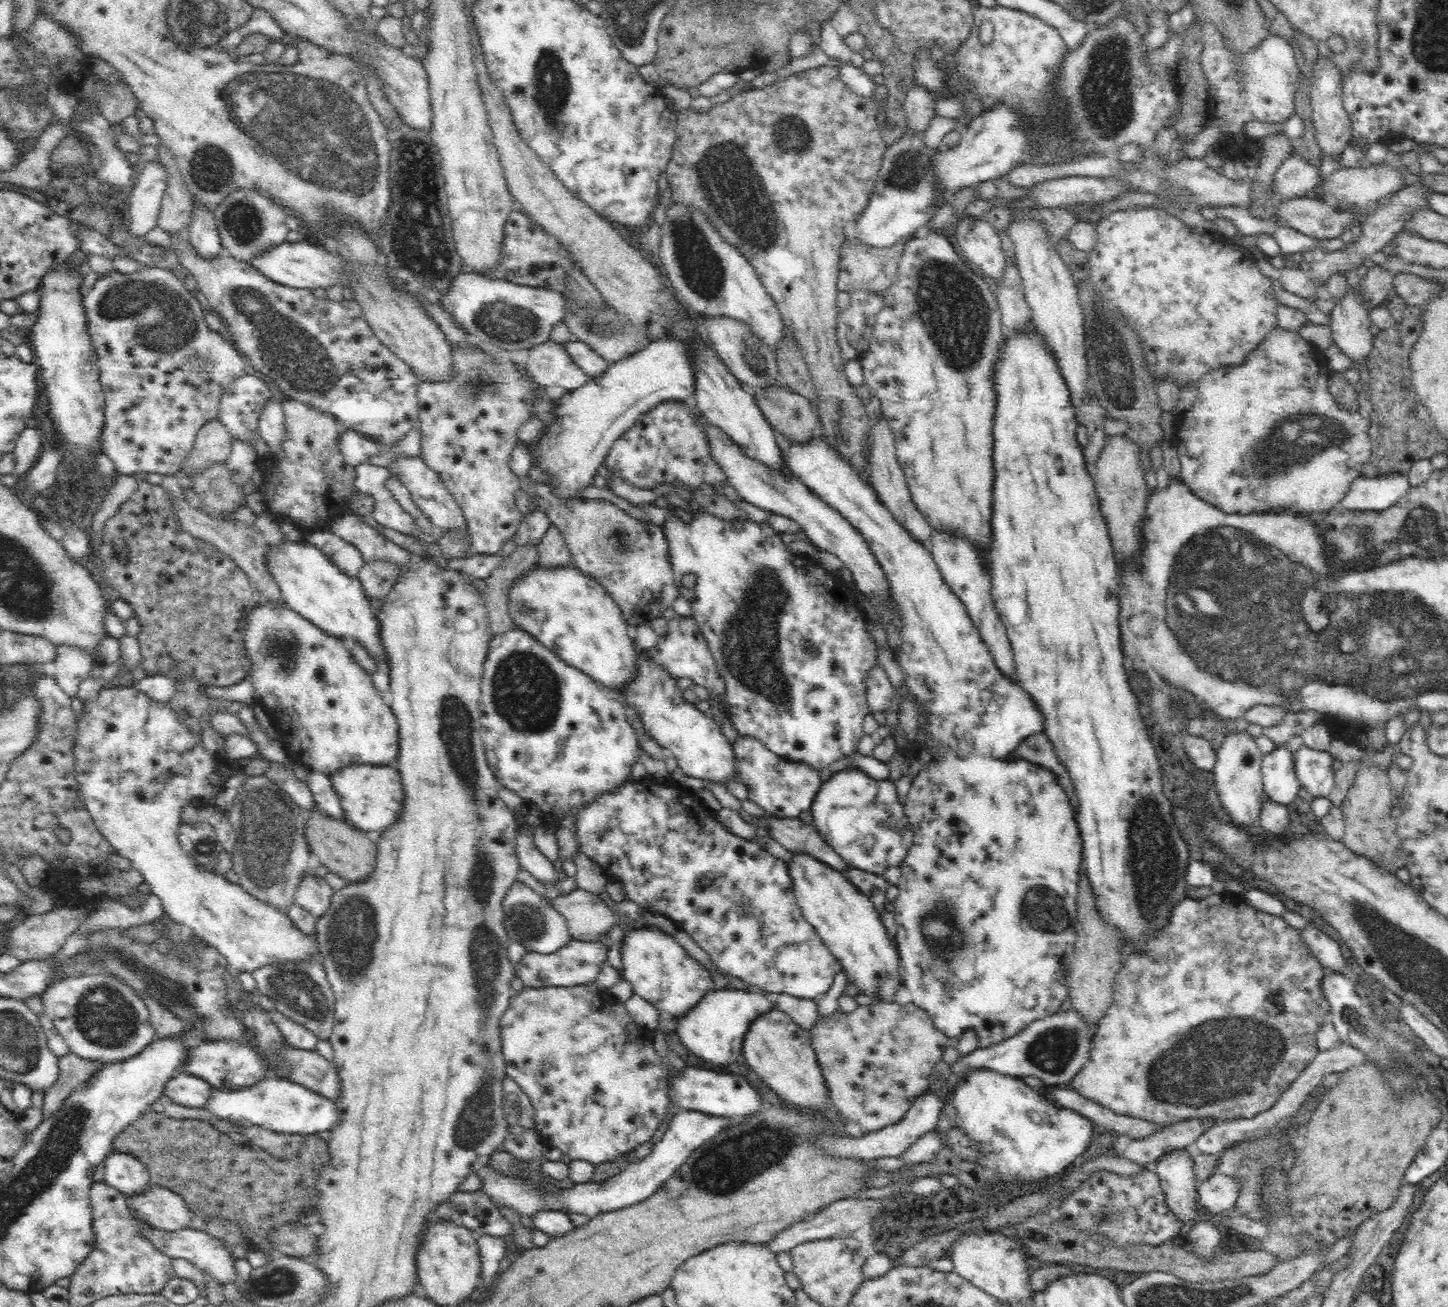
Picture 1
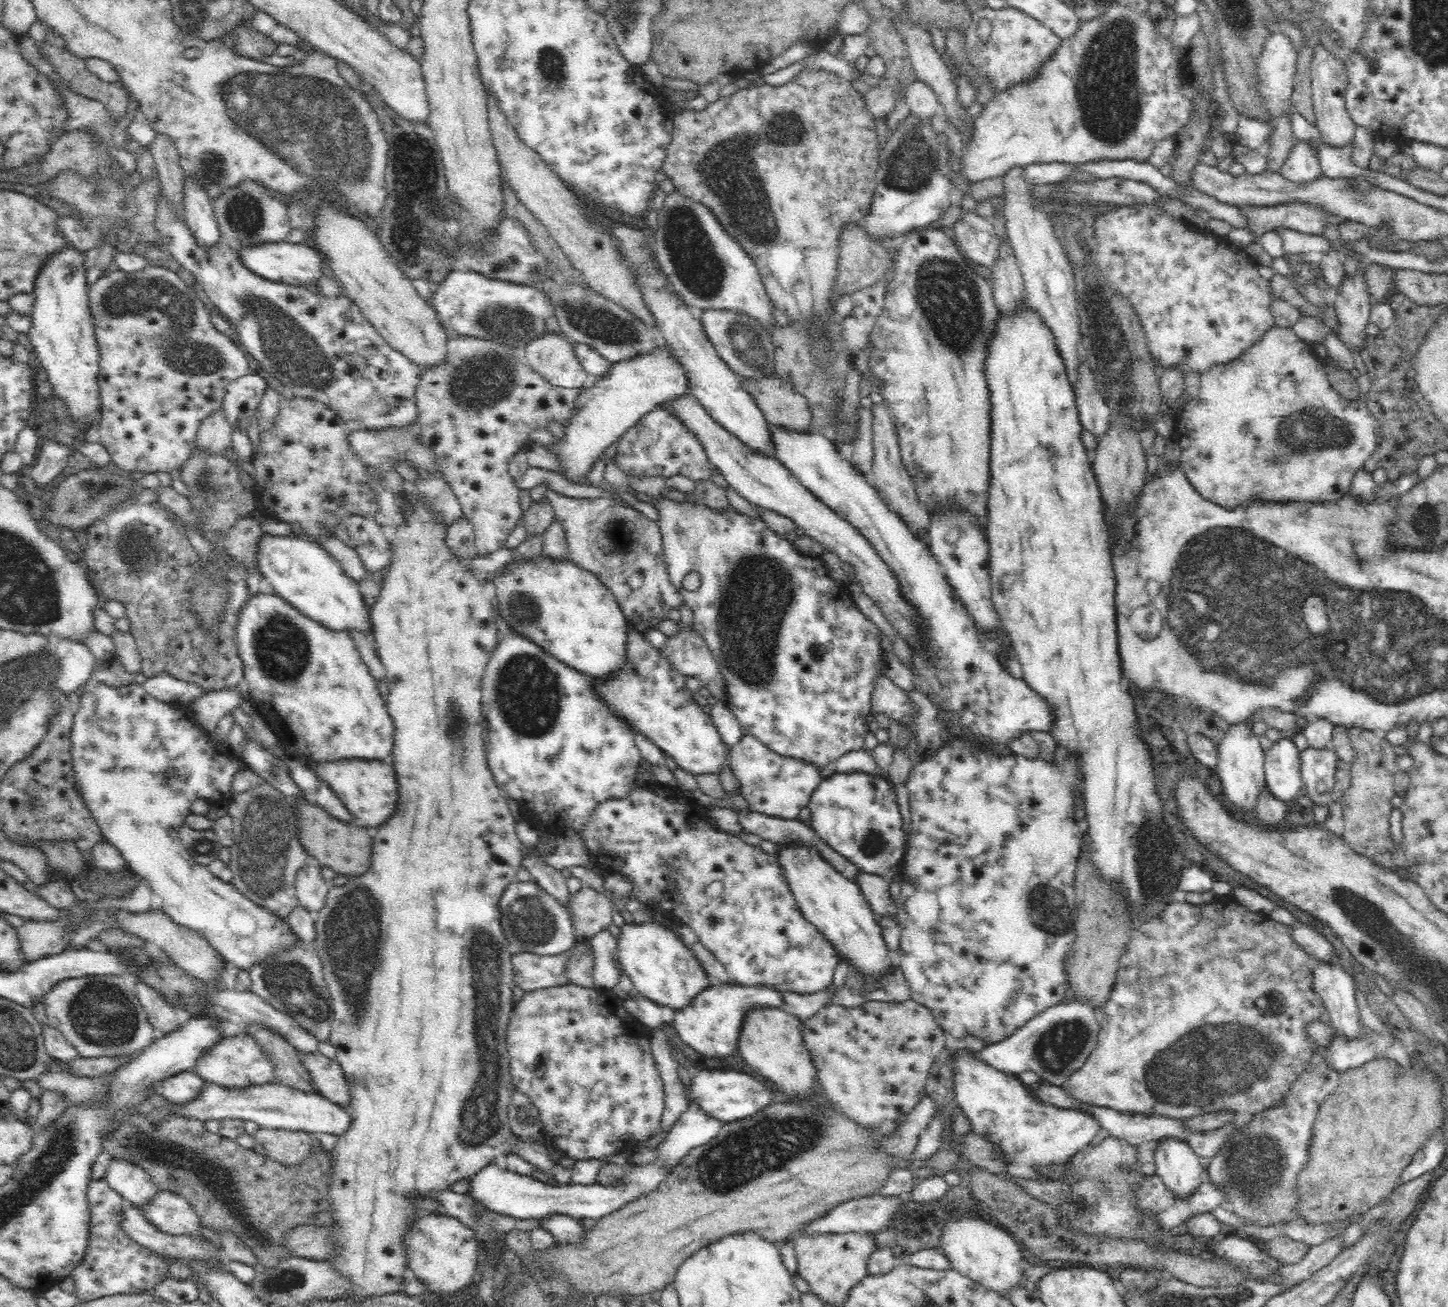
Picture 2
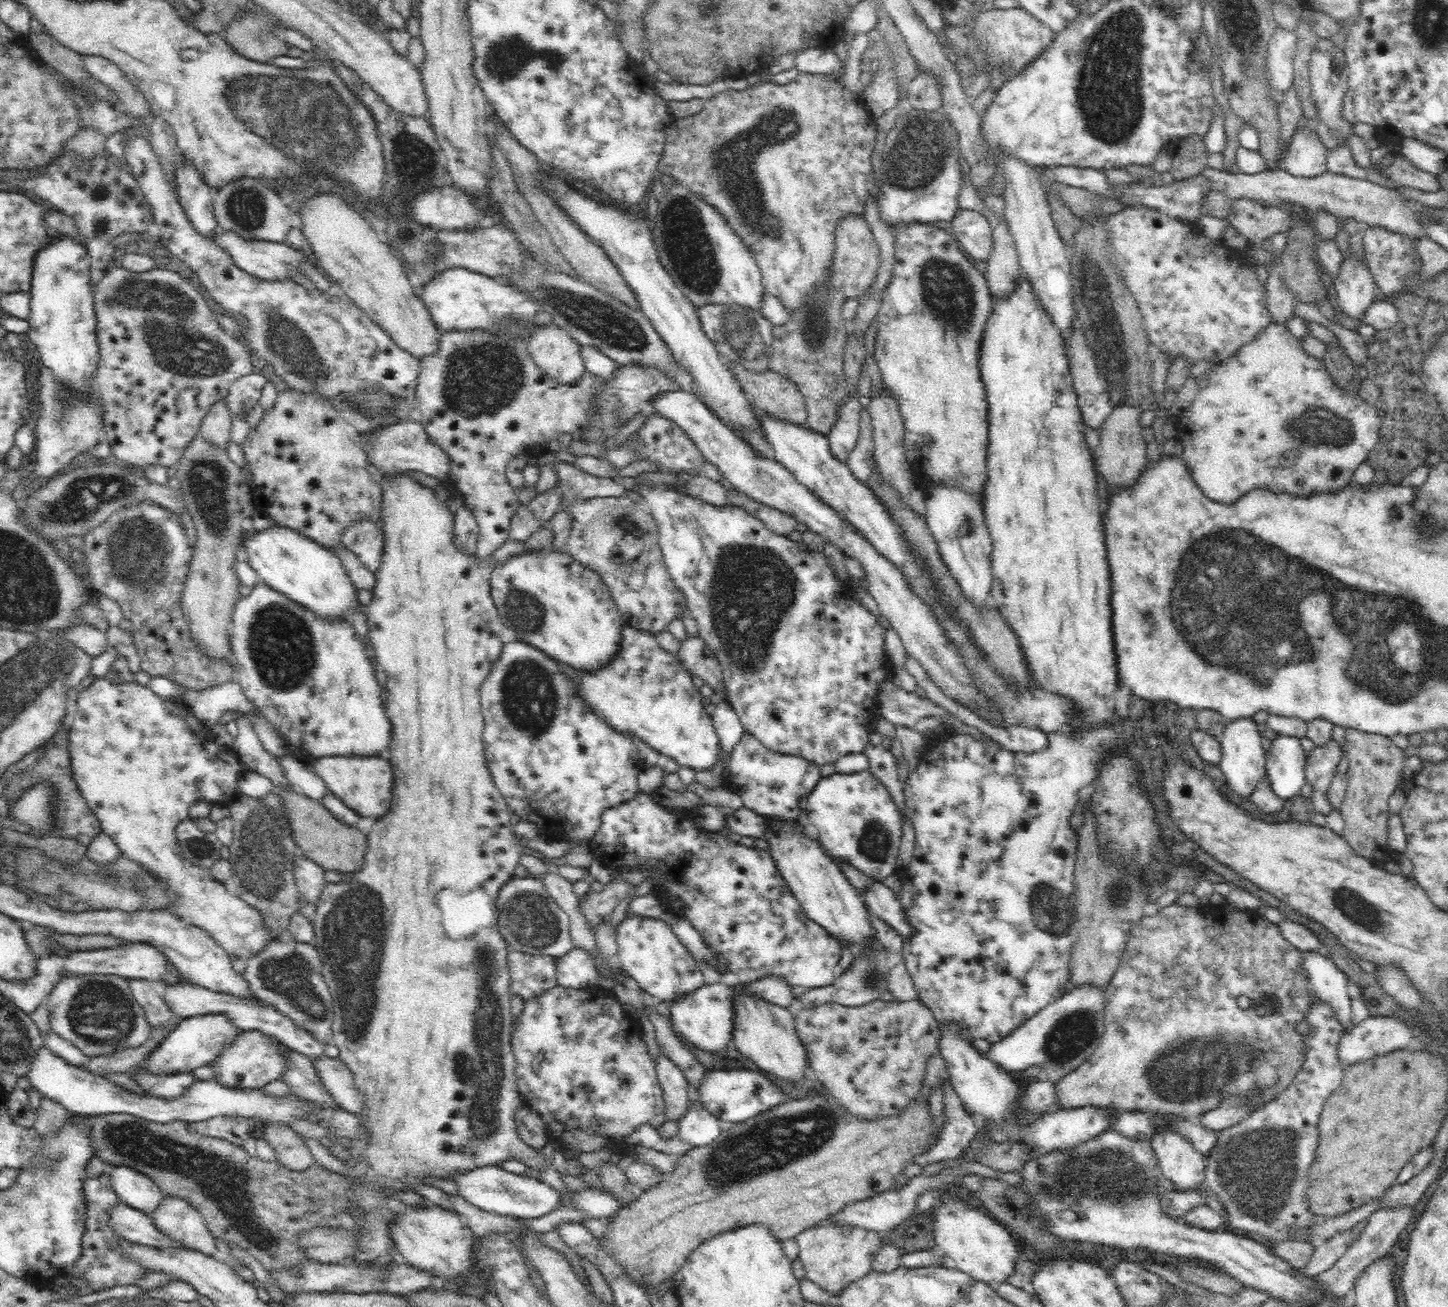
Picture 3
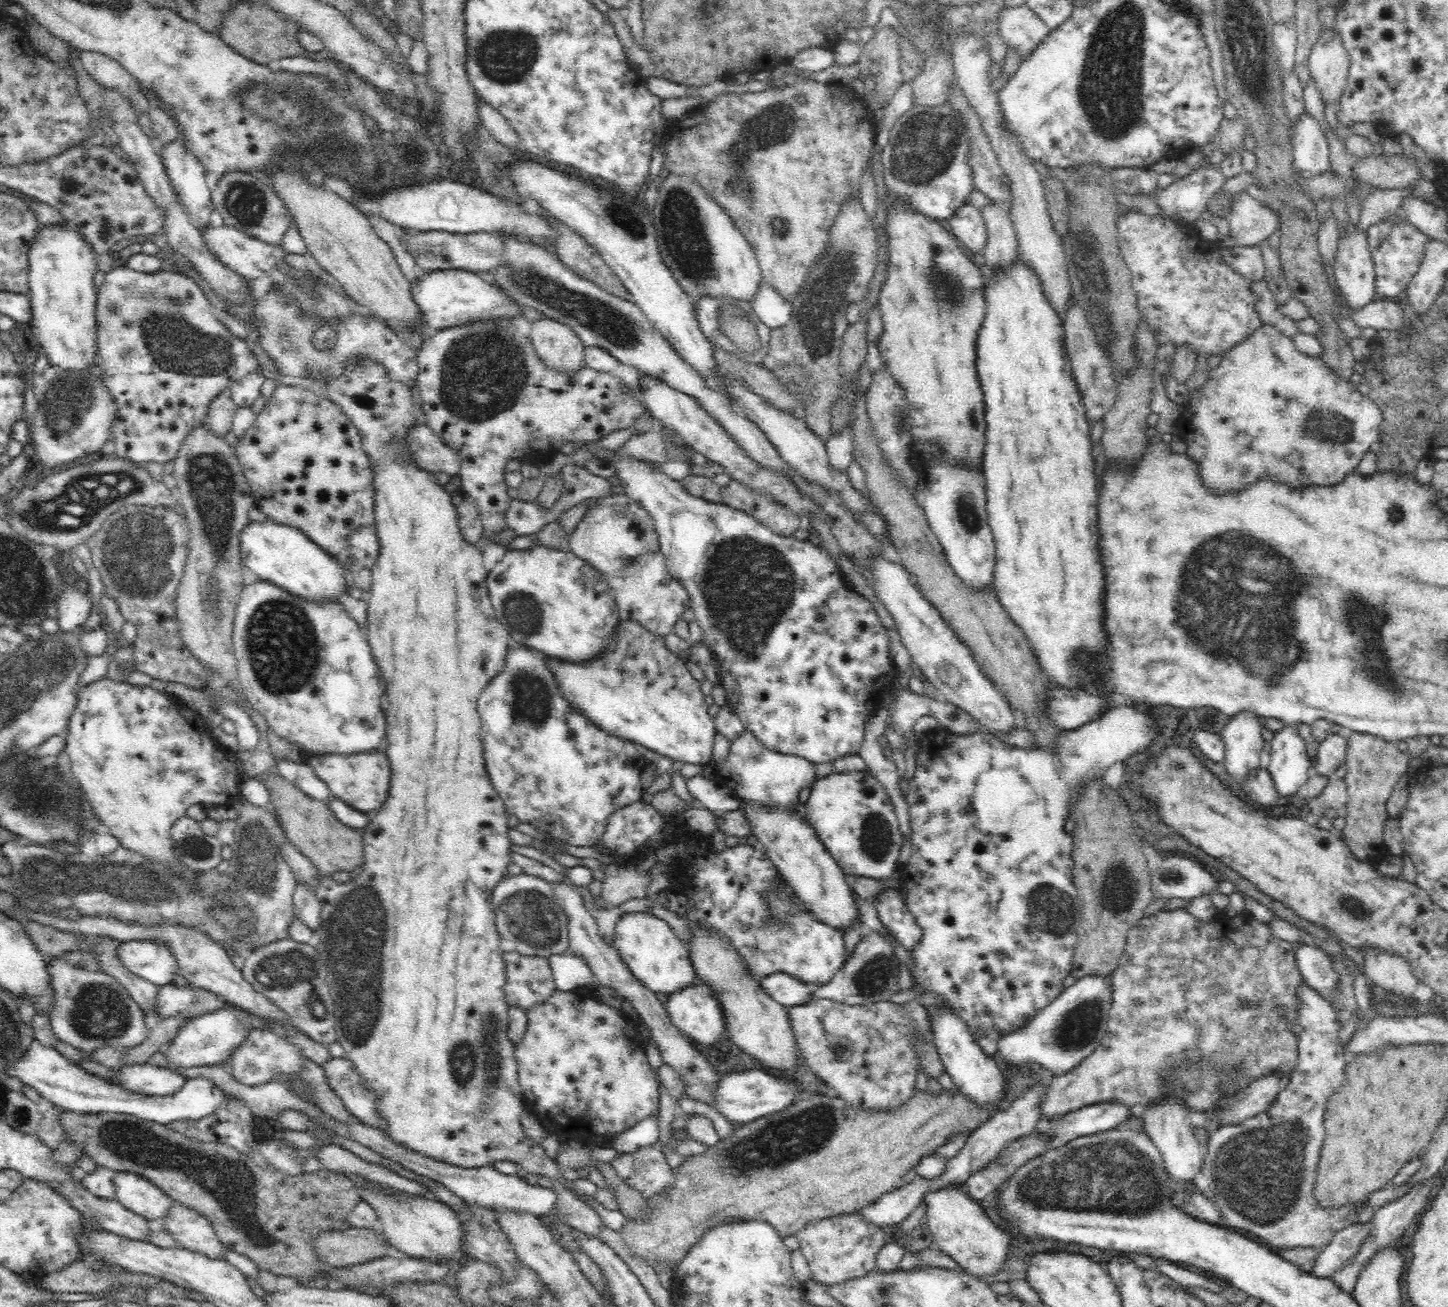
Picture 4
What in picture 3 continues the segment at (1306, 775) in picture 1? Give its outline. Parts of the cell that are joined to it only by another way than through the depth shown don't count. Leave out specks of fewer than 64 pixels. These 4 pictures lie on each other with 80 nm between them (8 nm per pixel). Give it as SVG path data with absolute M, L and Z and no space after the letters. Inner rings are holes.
M1330 738L1322 745L1316 745L1307 758L1307 780L1311 780L1315 786L1312 794L1312 802L1317 813L1324 816L1332 814L1335 810L1328 803L1326 791L1332 777L1337 773L1336 766L1340 764L1340 759L1344 758L1342 750L1342 740L1338 741Z

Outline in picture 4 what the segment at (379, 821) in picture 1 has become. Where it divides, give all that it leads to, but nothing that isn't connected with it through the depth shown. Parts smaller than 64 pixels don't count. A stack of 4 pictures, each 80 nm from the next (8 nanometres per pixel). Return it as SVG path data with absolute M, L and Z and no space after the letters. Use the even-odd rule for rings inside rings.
M377 748L352 754L314 755L305 759L316 776L328 785L334 796L346 802L350 807L368 813L386 801L391 770L386 753Z

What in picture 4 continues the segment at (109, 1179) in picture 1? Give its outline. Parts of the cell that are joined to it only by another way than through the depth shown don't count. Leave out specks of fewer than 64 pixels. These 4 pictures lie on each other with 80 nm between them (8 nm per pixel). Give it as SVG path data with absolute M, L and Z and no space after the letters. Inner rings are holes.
M118 1173L115 1180L115 1198L126 1211L149 1222L165 1221L175 1202L160 1187L142 1176Z

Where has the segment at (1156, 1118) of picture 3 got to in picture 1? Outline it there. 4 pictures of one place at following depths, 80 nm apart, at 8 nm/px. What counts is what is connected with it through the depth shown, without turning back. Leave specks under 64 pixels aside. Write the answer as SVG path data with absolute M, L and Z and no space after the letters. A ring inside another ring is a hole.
M1182 1147L1169 1149L1151 1168L1160 1178L1168 1207L1178 1213L1184 1223L1196 1220L1199 1217L1195 1207L1199 1184L1194 1151Z

